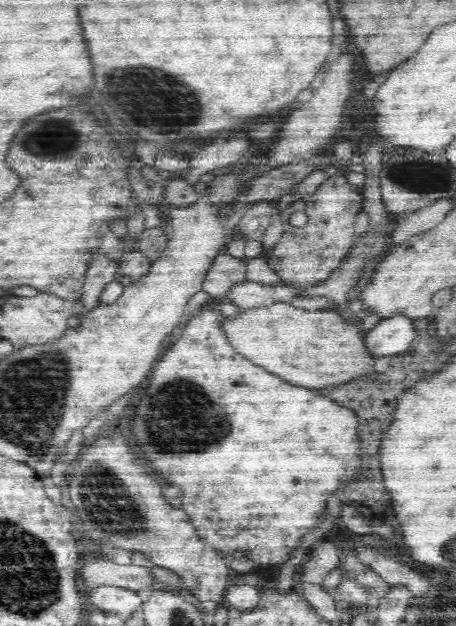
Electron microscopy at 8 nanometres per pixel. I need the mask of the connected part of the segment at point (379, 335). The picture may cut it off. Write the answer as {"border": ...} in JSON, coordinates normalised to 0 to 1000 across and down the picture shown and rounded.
{"border":[[[879,503],[836,511],[822,522],[796,530],[800,561],[831,583],[866,565],[888,561],[906,543],[910,529],[904,511]]]}

